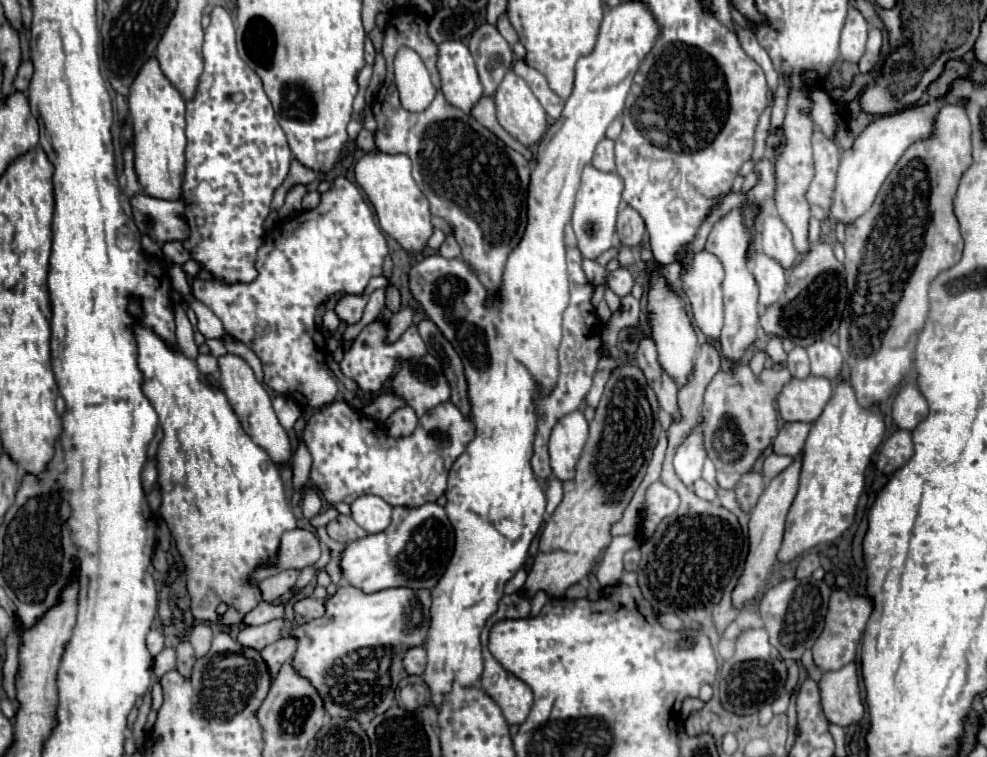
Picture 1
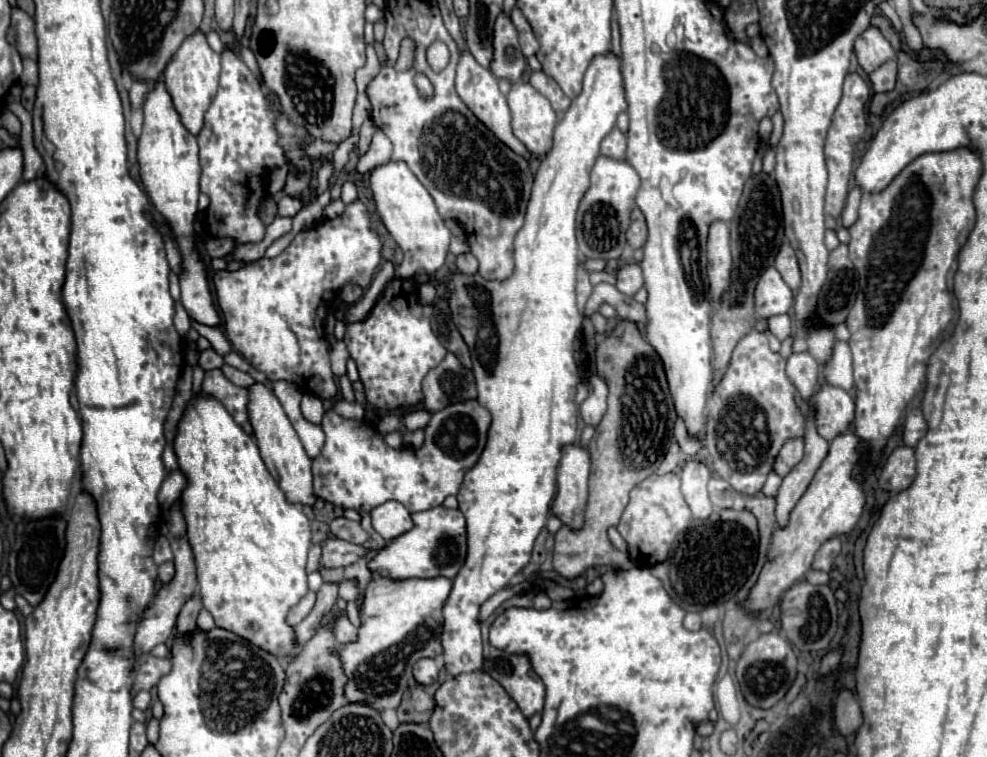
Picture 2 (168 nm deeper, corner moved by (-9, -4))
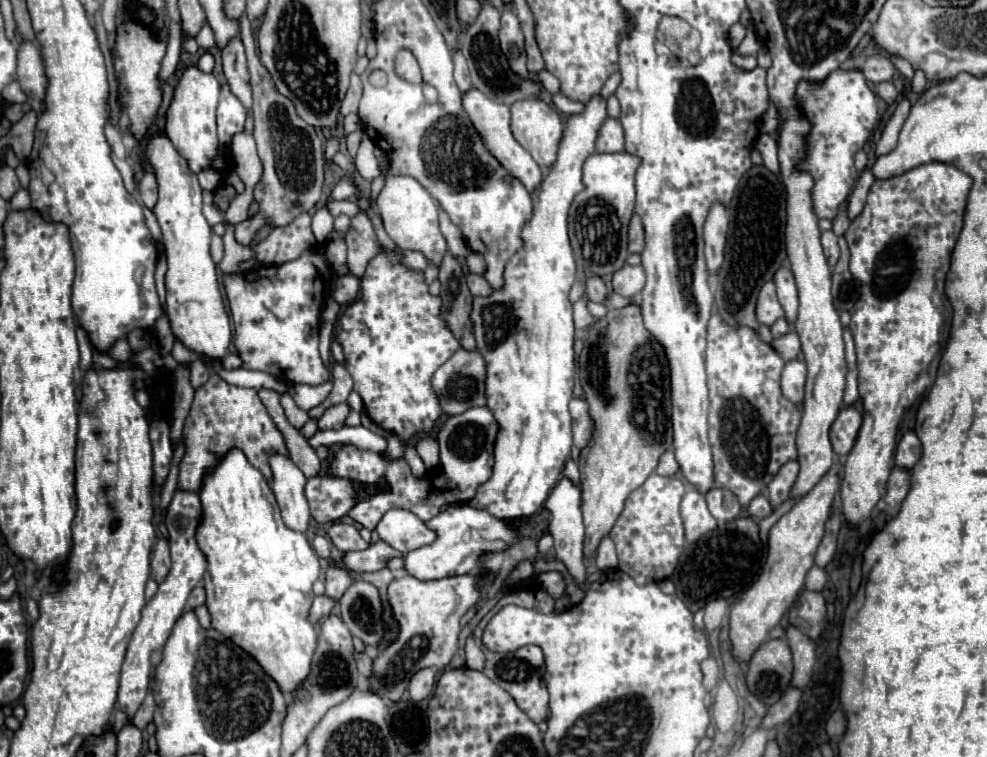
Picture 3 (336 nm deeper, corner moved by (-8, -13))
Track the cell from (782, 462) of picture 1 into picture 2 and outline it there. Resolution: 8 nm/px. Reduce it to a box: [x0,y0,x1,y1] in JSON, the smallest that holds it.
[761,473,781,497]

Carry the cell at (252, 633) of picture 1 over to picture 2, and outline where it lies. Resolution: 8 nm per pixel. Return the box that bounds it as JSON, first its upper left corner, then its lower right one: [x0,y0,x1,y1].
[289,591,317,625]

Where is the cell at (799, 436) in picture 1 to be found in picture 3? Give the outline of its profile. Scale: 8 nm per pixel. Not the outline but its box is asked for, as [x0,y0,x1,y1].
[768,460,798,506]

